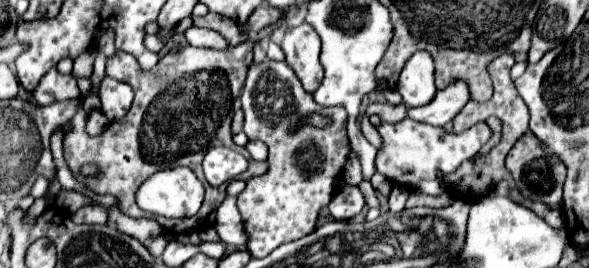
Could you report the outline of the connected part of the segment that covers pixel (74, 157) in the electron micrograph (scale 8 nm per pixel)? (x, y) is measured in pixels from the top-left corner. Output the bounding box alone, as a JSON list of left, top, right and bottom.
[64,42,252,230]

